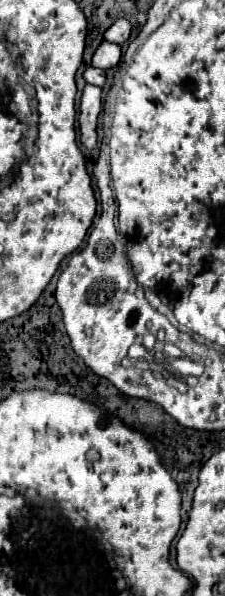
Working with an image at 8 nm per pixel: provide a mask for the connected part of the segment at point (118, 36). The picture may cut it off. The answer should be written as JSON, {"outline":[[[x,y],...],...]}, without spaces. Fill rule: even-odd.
{"outline":[[[117,19],[107,31],[105,31],[105,39],[109,43],[117,43],[123,45],[131,35],[131,23],[127,19]]]}

